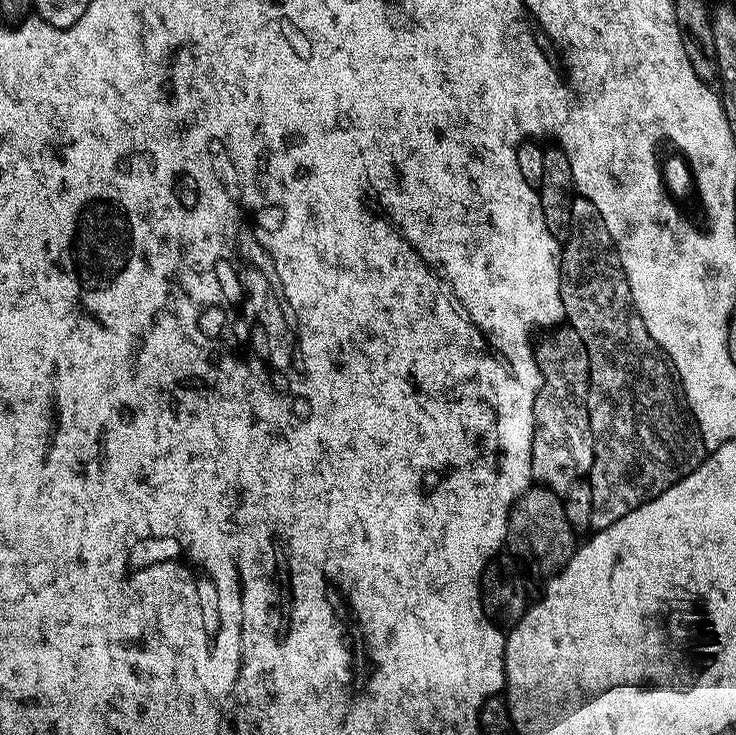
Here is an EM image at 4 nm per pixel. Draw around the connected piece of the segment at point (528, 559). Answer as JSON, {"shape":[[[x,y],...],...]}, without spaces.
{"shape":[[[529,487],[510,510],[506,544],[509,549],[512,547],[513,557],[519,558],[525,565],[528,563],[543,578],[551,578],[562,571],[578,547],[578,536],[567,521],[563,499],[549,488]]]}

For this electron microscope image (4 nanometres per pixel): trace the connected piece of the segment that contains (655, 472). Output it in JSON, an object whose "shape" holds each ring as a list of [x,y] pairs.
{"shape":[[[584,196],[572,200],[572,232],[563,241],[560,253],[560,293],[567,327],[582,338],[588,355],[588,413],[594,434],[594,462],[586,477],[593,495],[591,527],[599,530],[614,526],[618,518],[626,518],[630,510],[658,498],[686,474],[693,472],[706,458],[700,429],[690,415],[674,369],[658,342],[650,338],[642,318],[632,305],[632,295],[616,253],[610,230],[602,222],[602,214]]]}

